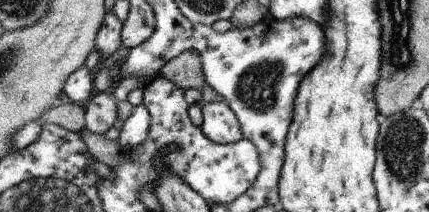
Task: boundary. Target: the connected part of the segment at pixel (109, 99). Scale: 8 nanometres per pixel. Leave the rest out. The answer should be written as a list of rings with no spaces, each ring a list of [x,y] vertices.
[[[96,92],[86,104],[86,110],[86,128],[97,134],[105,134],[118,118],[118,99],[112,92]]]

